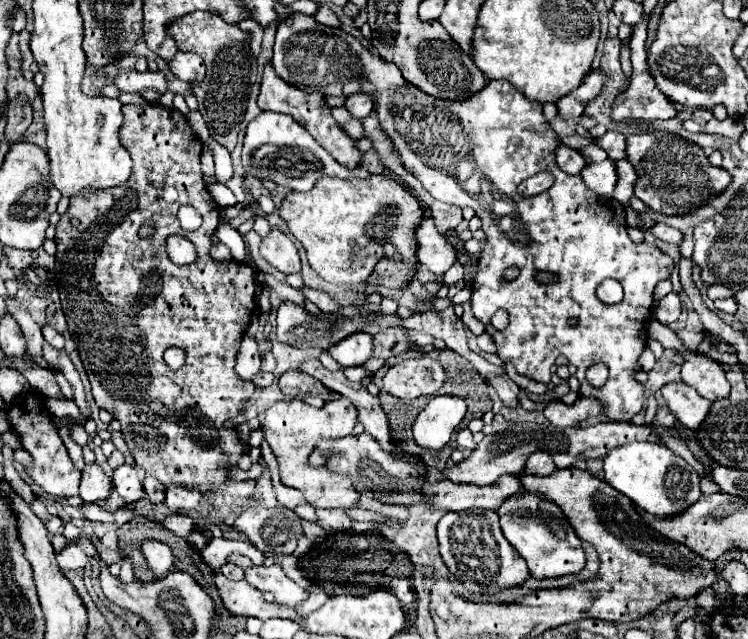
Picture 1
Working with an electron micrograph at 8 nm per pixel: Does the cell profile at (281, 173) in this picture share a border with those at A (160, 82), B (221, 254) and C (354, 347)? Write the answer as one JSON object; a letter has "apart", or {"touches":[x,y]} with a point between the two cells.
{"A":"apart","B":"apart","C":"apart"}

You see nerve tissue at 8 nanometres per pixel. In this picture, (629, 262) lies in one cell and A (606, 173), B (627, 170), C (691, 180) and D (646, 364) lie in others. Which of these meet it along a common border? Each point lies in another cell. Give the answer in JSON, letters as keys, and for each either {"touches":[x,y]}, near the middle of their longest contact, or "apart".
{"A":{"touches":[592,190]},"B":{"touches":[619,202]},"C":"apart","D":{"touches":[638,358]}}

